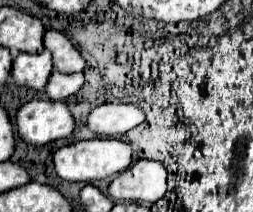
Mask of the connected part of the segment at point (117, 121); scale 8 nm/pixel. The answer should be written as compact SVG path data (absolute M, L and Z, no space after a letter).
M101 104L91 110L87 124L97 136L123 136L127 130L139 126L145 120L145 112L133 104Z

